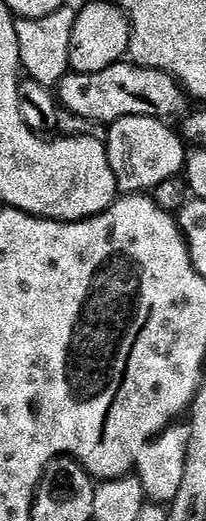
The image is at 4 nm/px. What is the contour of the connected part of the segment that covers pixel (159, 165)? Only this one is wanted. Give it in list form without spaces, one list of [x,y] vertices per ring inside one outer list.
[[[128,116],[115,122],[109,123],[107,134],[104,134],[108,160],[112,164],[112,172],[118,181],[119,191],[123,195],[127,194],[146,194],[154,192],[157,186],[162,186],[165,182],[170,182],[174,177],[181,175],[186,169],[187,145],[179,136],[179,133],[168,127],[163,119],[149,118],[148,116]]]

